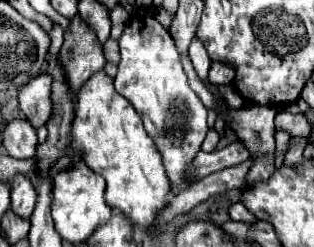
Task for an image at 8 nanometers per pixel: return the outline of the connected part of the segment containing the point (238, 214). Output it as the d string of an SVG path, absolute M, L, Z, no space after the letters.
M233 201L233 203L231 203L231 207L229 207L229 217L231 217L233 221L245 221L245 223L255 221L255 219L251 217L251 213L247 213L247 209L243 209L243 205L239 205L239 201Z

